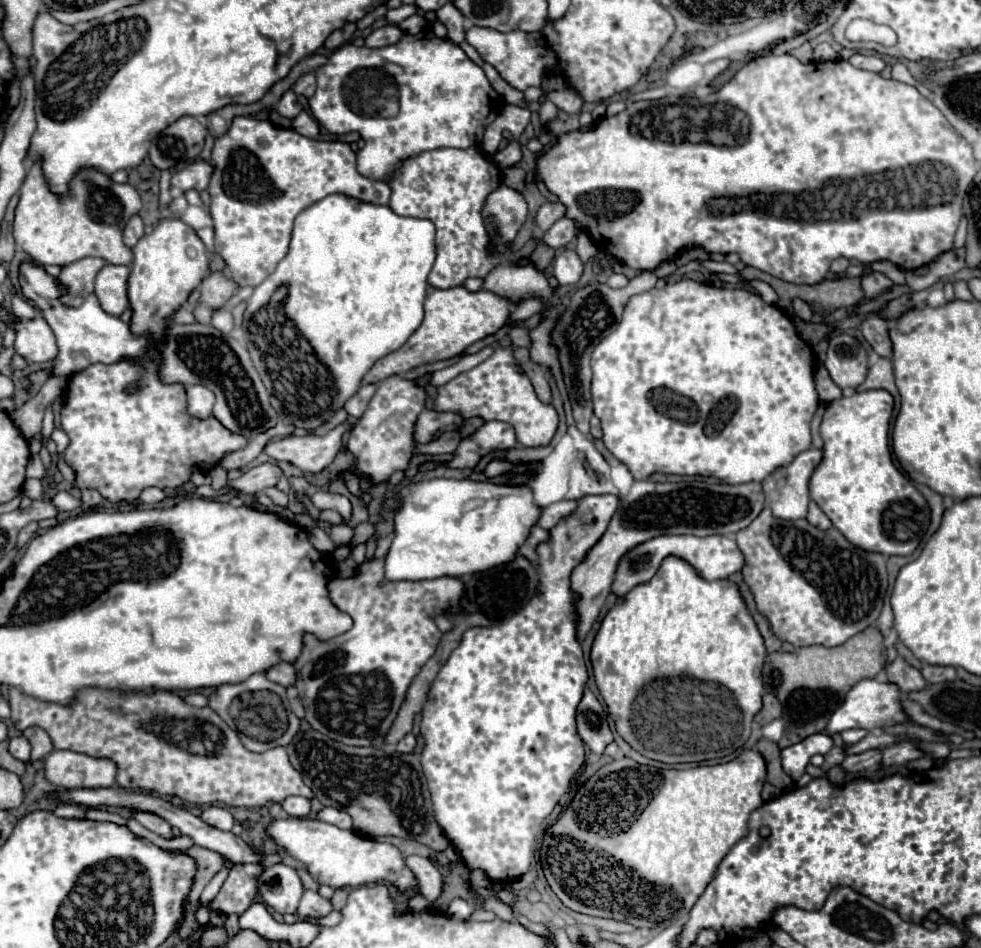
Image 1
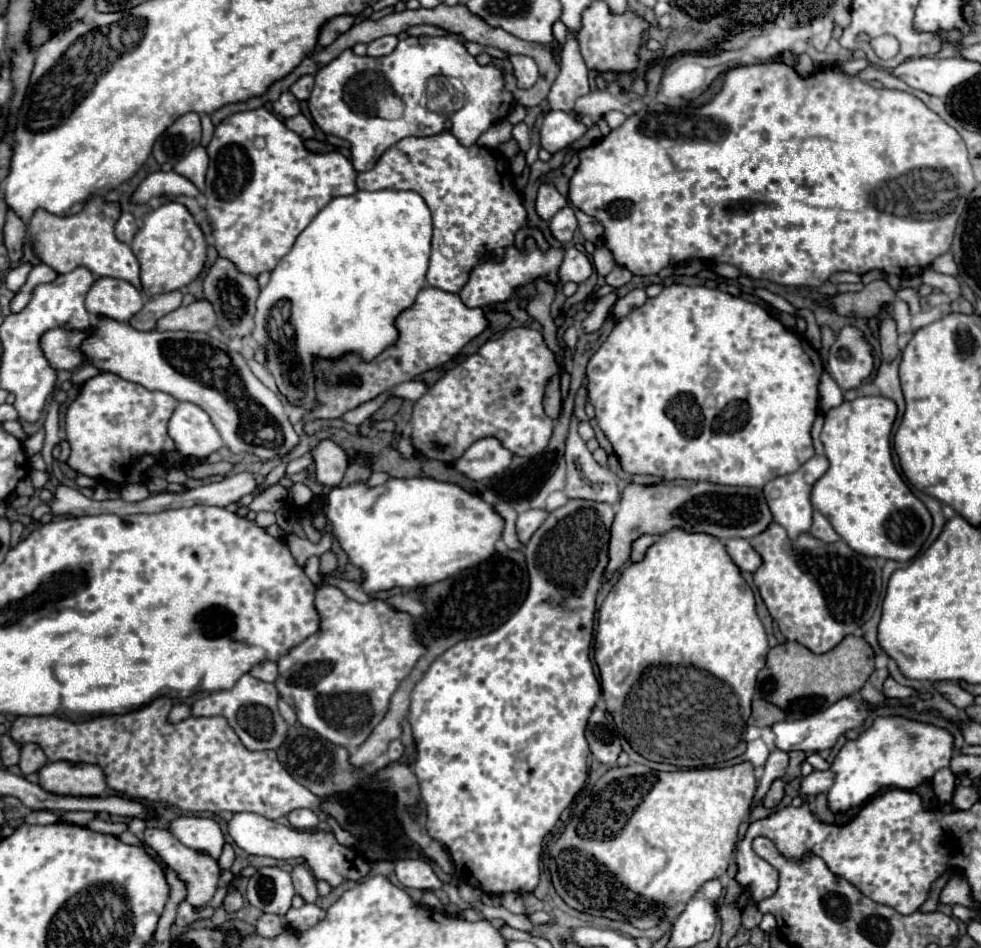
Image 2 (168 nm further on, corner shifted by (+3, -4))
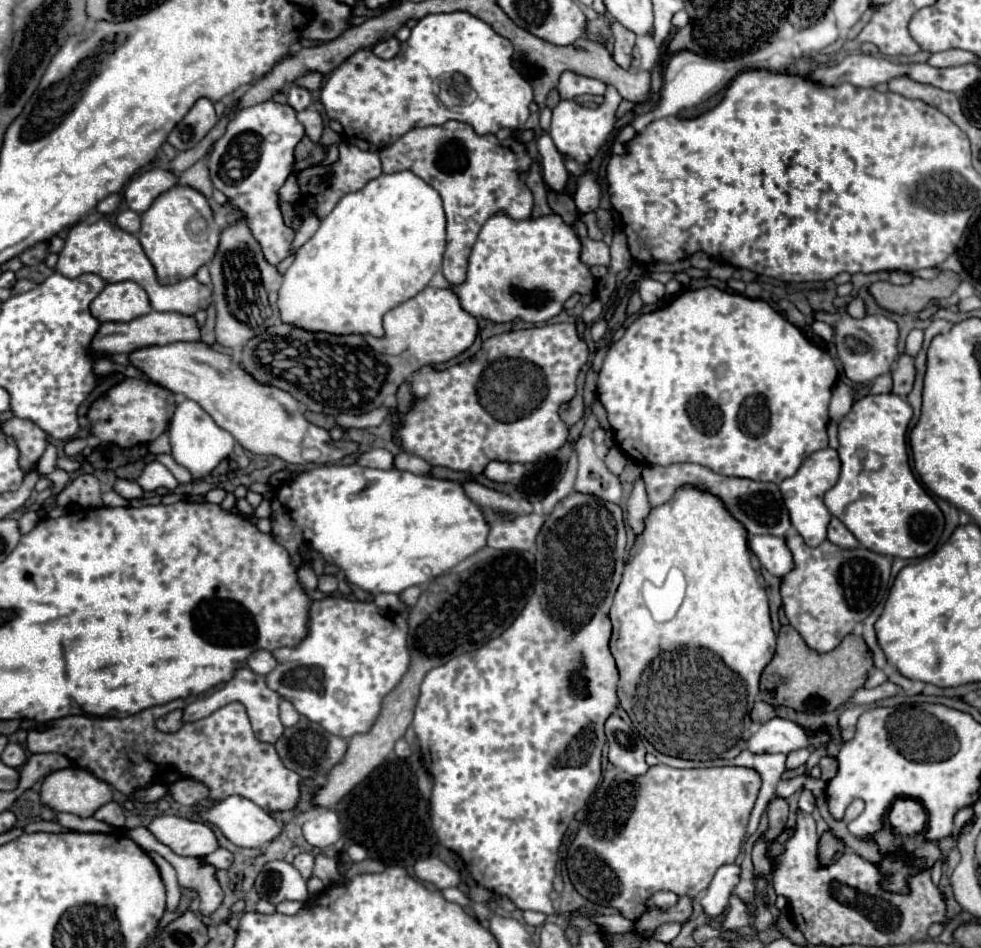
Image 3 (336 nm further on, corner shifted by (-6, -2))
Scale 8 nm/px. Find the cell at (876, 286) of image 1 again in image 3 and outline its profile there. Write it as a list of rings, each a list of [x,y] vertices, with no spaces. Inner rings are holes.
[[[904,352],[898,356],[896,368],[892,370],[892,380],[894,380],[894,388],[892,392],[898,394],[900,398],[904,398],[910,390],[912,390],[912,382],[914,382],[914,360]]]

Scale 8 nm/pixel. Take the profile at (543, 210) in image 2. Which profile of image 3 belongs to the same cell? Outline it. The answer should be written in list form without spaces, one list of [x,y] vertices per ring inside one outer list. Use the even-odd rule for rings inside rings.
[[[540,134],[538,140],[538,150],[542,156],[542,176],[544,176],[544,184],[552,190],[552,192],[564,192],[566,180],[568,180],[568,172],[564,168],[562,156],[556,150],[552,138],[548,134]]]

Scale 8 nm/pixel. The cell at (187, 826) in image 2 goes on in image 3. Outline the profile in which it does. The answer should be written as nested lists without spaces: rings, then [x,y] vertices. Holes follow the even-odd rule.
[[[158,816],[158,818],[154,818],[154,822],[148,828],[160,842],[170,846],[180,856],[208,856],[220,848],[216,834],[212,832],[212,828],[206,822],[192,822],[182,816]]]

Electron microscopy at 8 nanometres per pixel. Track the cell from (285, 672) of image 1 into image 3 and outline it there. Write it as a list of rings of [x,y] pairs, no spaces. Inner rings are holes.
[[[256,650],[256,654],[252,654],[248,660],[246,660],[248,668],[256,674],[270,674],[274,668],[276,668],[276,658],[272,656],[272,652],[268,650]]]

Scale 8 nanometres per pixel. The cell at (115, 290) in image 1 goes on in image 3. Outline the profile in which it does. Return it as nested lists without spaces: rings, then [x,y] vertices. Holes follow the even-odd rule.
[[[114,282],[94,298],[90,306],[100,322],[130,322],[152,312],[148,294],[136,282]]]

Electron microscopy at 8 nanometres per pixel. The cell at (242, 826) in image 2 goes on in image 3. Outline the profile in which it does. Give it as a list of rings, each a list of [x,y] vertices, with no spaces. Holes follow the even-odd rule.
[[[230,796],[230,798],[224,798],[220,802],[214,802],[214,804],[212,802],[202,802],[200,806],[204,808],[202,818],[212,822],[214,826],[218,826],[222,830],[222,834],[236,846],[260,848],[264,844],[274,842],[282,834],[282,826],[266,810],[262,810],[260,806],[256,806],[254,802],[250,802],[242,796]]]

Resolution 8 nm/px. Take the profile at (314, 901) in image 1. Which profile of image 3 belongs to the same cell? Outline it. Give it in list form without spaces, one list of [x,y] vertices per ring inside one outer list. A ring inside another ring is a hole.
[[[298,854],[294,858],[294,866],[298,868],[298,872],[302,874],[304,880],[312,878],[312,868],[314,868],[314,856],[312,854]]]

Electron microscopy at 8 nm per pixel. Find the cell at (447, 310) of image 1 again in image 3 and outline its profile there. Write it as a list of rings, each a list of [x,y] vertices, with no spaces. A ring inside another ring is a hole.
[[[428,286],[408,302],[390,310],[384,316],[384,330],[386,330],[384,338],[372,338],[354,334],[350,336],[336,336],[324,332],[312,334],[294,326],[276,324],[270,326],[264,334],[246,342],[240,362],[244,370],[248,370],[248,374],[252,374],[258,382],[290,392],[298,402],[302,402],[312,412],[328,414],[334,418],[338,418],[340,414],[364,414],[386,404],[388,398],[394,398],[400,384],[422,366],[448,362],[450,358],[456,358],[458,354],[468,350],[478,336],[478,320],[460,306],[460,300],[452,292],[452,288]]]

